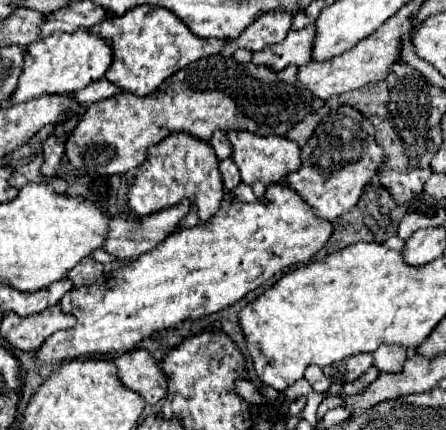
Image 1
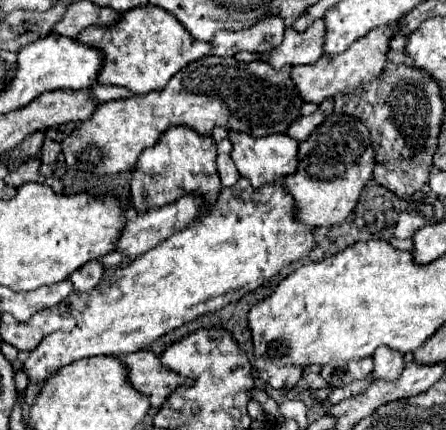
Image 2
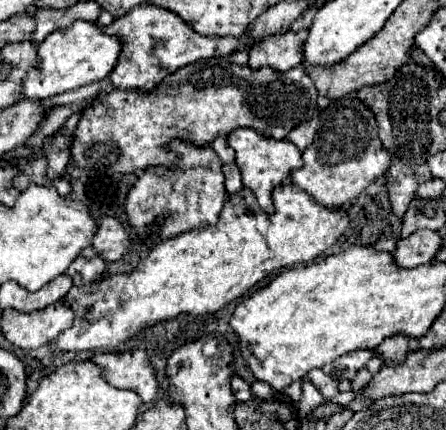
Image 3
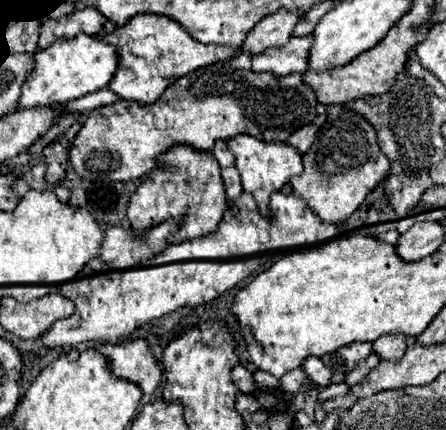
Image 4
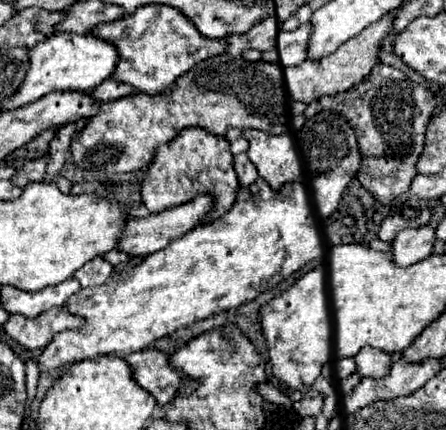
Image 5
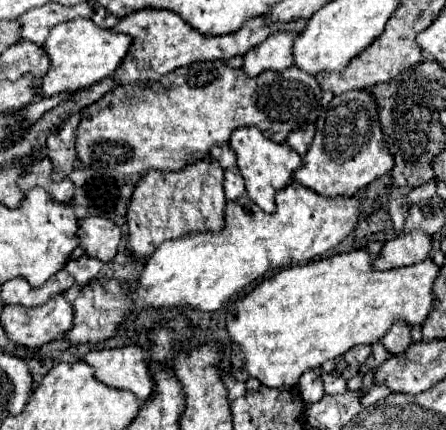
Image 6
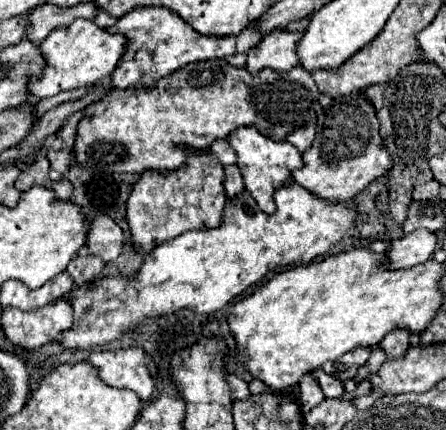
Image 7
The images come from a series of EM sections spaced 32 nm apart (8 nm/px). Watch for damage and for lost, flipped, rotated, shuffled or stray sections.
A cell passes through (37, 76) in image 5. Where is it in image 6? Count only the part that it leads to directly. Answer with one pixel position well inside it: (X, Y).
(82, 54)

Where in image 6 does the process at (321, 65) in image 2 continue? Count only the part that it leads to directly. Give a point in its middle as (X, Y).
(396, 50)

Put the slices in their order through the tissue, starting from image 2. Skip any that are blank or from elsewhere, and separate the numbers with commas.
2, 5, 1, 4, 3, 7, 6

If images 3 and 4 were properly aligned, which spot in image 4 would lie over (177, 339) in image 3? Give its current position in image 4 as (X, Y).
(176, 329)

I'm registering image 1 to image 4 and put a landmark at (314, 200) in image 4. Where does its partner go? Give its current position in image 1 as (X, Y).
(313, 192)

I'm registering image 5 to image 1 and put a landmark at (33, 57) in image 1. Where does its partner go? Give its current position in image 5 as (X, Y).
(42, 56)

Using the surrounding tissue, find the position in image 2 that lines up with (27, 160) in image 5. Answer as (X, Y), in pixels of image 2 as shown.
(21, 161)

